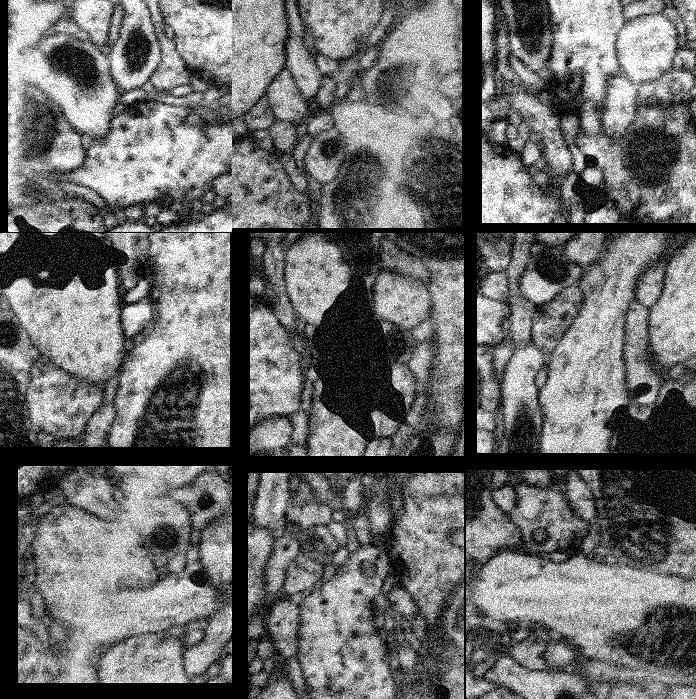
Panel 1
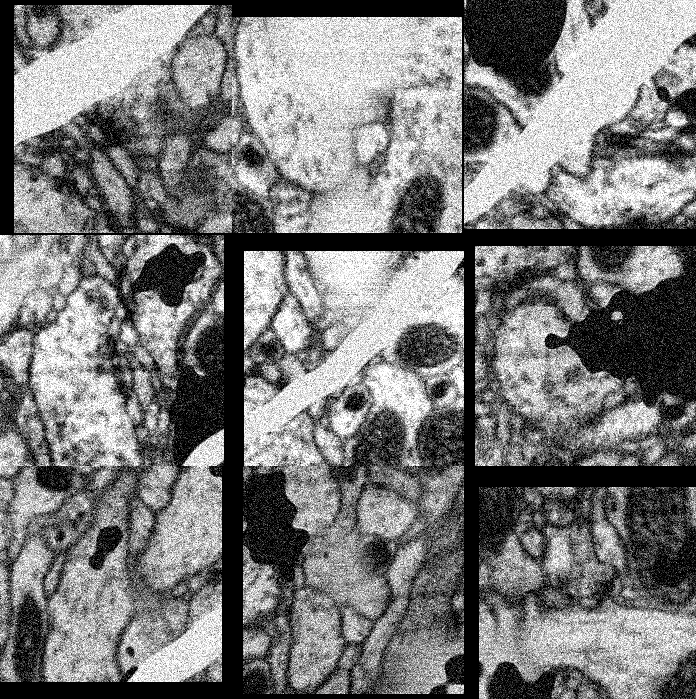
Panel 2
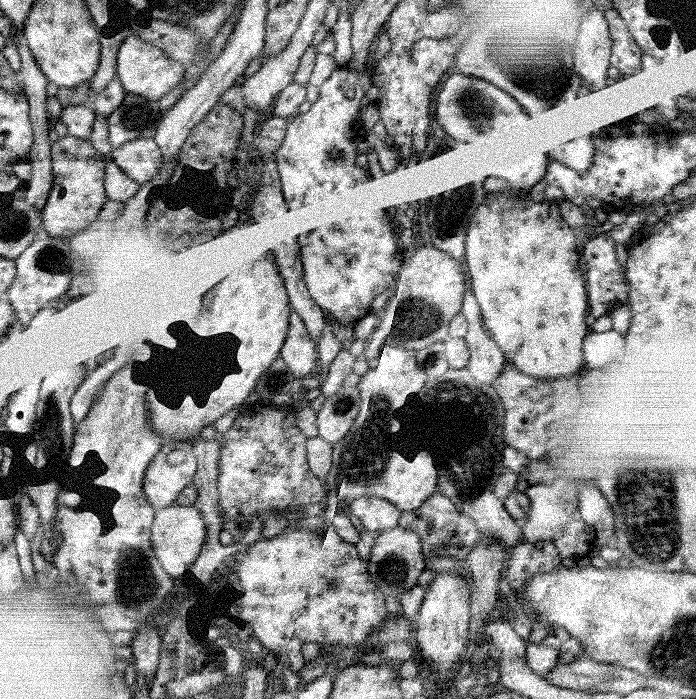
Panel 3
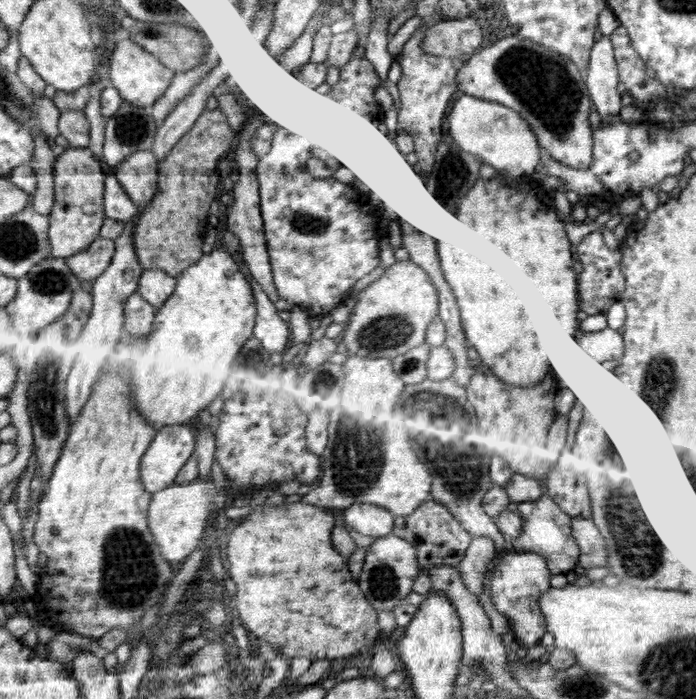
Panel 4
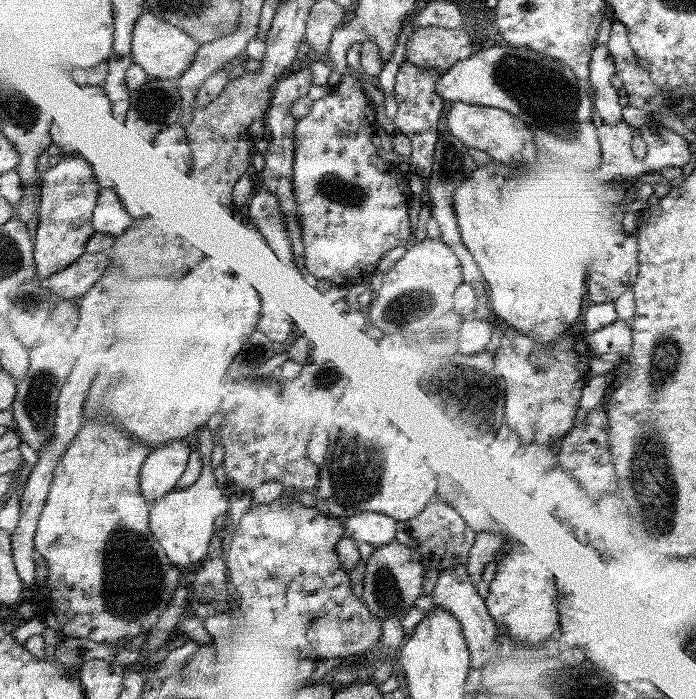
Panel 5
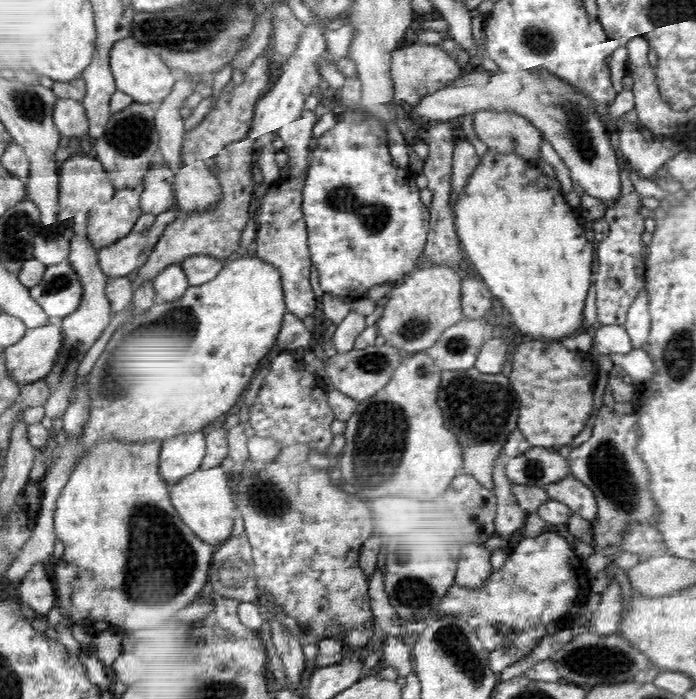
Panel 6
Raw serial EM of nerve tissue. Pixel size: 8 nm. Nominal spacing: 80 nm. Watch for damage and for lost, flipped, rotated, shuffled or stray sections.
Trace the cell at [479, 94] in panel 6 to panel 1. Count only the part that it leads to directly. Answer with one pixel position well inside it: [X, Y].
[76, 78]

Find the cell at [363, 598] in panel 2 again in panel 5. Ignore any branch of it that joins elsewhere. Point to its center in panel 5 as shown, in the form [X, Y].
[172, 154]

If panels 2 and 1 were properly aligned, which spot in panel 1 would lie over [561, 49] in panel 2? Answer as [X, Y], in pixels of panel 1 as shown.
[124, 65]

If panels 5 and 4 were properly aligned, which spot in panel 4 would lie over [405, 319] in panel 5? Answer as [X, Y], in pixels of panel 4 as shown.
[380, 347]

